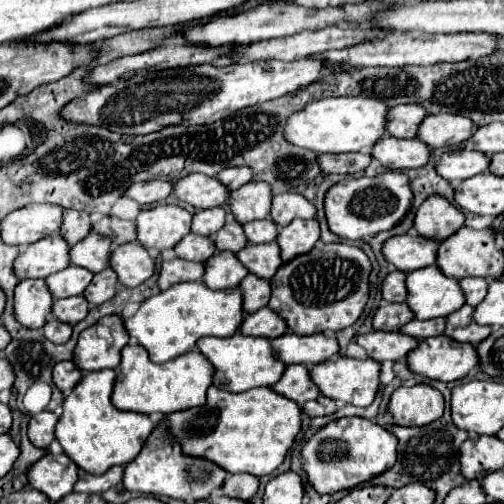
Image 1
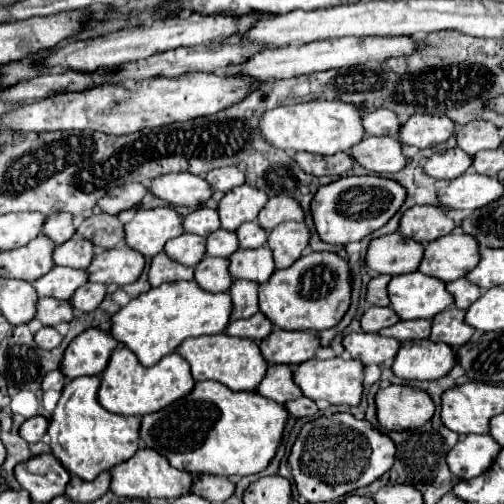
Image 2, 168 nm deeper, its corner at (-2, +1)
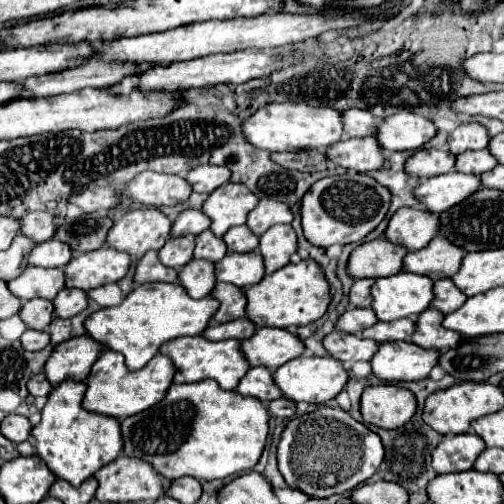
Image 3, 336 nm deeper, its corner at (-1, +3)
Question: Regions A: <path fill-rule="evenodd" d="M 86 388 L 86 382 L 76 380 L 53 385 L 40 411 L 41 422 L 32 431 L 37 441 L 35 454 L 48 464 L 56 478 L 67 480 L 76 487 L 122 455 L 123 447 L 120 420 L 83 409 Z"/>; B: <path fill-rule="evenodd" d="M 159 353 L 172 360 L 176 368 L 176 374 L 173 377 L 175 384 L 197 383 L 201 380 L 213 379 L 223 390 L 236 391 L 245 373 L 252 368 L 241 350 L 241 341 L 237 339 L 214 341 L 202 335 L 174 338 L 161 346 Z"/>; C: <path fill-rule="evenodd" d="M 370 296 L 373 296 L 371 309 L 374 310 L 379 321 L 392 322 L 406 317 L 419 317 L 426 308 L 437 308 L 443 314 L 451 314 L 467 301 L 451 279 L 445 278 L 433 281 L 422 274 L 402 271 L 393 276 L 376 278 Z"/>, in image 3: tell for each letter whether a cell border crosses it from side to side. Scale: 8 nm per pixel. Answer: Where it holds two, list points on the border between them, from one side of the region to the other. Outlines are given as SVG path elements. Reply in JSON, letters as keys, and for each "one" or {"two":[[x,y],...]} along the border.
{"A":"one","B":"one","C":{"two":[[434,281],[433,294],[431,306]]}}

